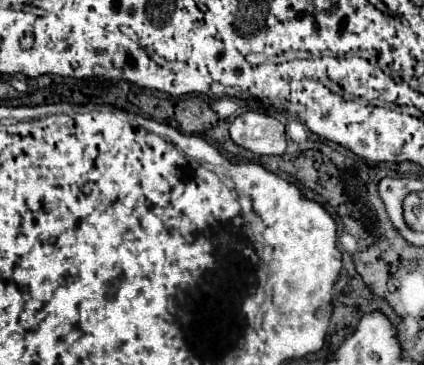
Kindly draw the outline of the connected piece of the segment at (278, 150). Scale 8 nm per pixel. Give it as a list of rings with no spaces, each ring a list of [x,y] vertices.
[[[248,111],[230,125],[230,137],[236,145],[258,155],[282,155],[286,151],[284,125],[264,113]]]

